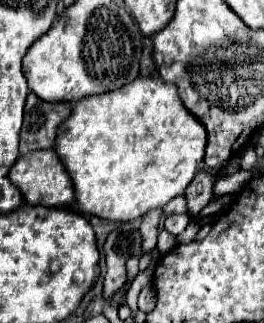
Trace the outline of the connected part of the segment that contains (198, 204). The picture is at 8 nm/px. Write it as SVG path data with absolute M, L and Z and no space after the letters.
M200 170L194 180L190 182L190 186L186 188L184 192L184 198L186 198L186 208L188 208L188 214L190 216L196 216L212 198L212 188L214 188L214 182L216 182L216 176Z

